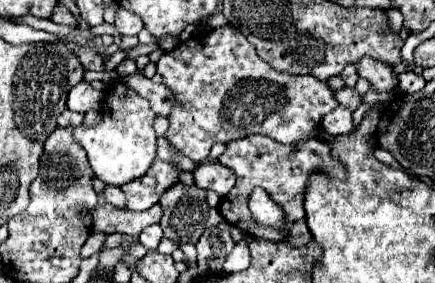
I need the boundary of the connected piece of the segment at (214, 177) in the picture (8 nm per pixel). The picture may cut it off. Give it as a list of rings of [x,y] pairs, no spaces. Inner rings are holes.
[[[199,165],[195,171],[195,185],[201,189],[211,189],[225,197],[235,185],[235,173],[225,165]]]

